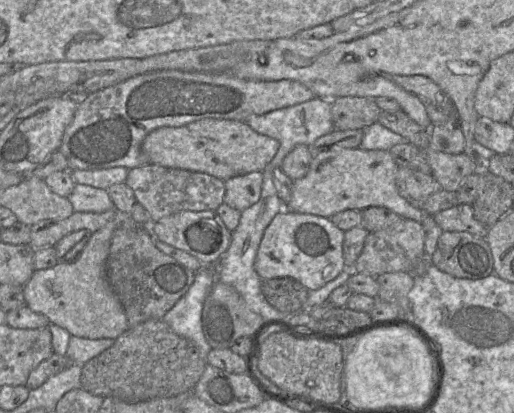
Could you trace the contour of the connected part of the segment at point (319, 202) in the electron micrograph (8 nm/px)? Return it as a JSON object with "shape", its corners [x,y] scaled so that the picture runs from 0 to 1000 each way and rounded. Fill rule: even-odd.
{"shape":[[[695,356],[611,373],[597,421],[570,438],[566,479],[553,506],[644,528],[669,508],[749,501],[784,530],[821,540],[835,521],[776,467],[768,443],[774,407],[757,363]]]}

